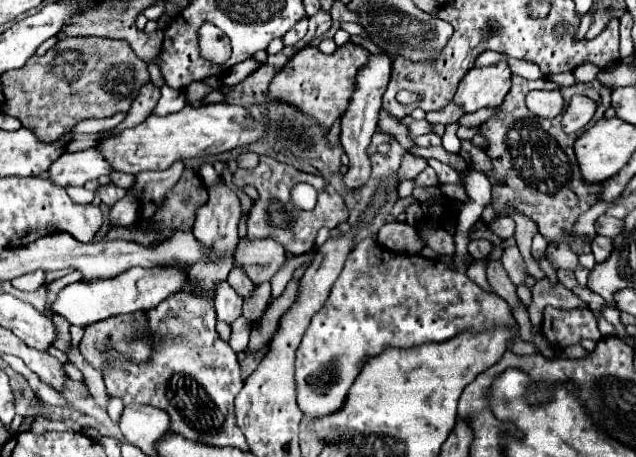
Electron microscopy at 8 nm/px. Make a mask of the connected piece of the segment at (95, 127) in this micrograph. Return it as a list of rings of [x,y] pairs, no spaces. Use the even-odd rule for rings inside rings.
[[[113,115],[111,119],[87,119],[79,122],[71,130],[71,135],[99,133],[105,129],[117,127],[125,119],[125,115]]]

